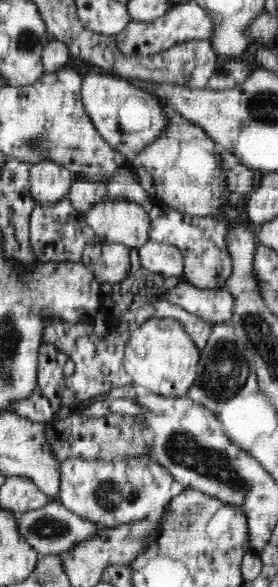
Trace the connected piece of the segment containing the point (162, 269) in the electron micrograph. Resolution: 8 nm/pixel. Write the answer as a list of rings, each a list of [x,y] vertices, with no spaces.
[[[149,240],[138,249],[138,258],[149,273],[165,278],[182,278],[184,274],[184,254],[169,243]]]

